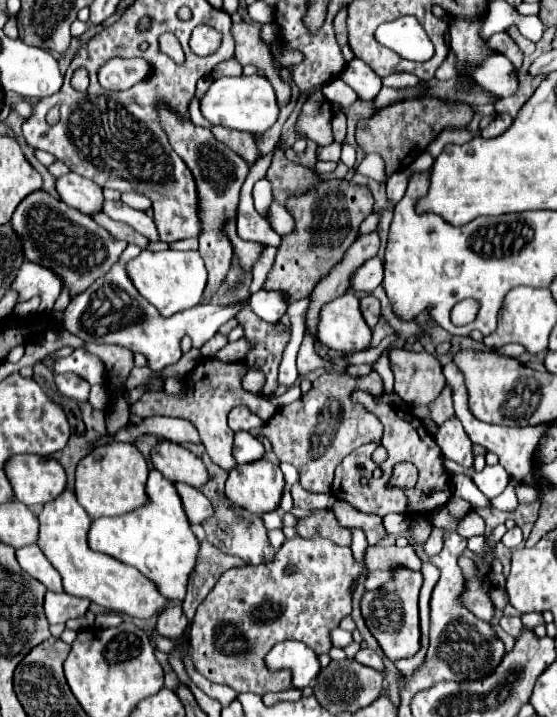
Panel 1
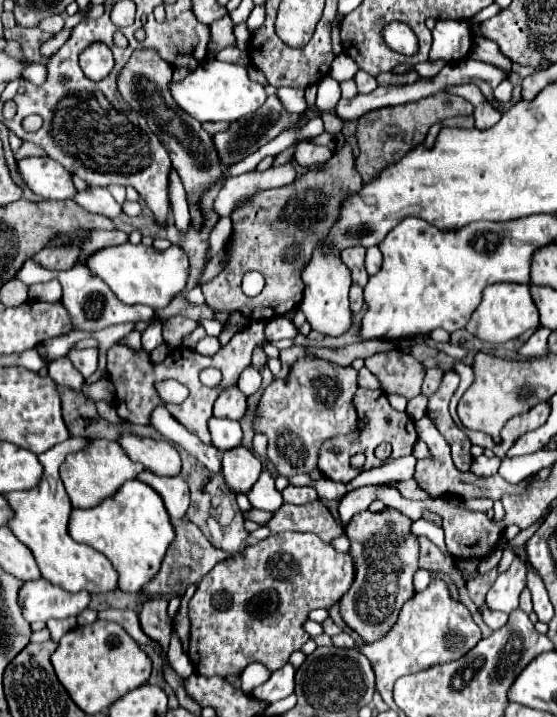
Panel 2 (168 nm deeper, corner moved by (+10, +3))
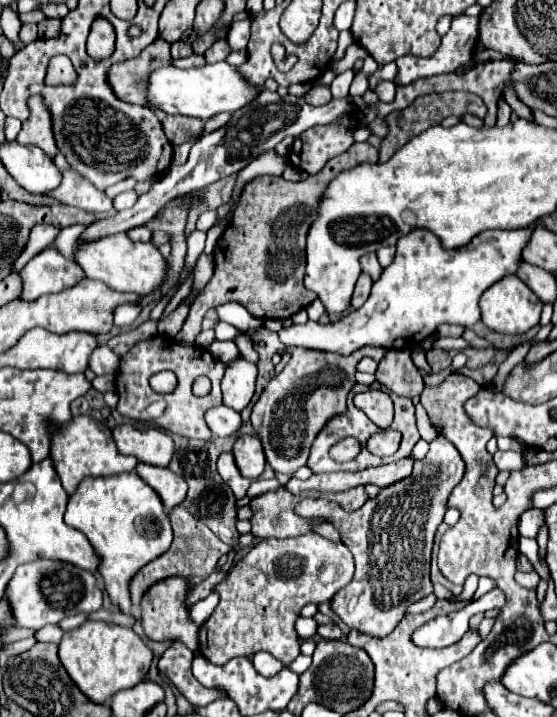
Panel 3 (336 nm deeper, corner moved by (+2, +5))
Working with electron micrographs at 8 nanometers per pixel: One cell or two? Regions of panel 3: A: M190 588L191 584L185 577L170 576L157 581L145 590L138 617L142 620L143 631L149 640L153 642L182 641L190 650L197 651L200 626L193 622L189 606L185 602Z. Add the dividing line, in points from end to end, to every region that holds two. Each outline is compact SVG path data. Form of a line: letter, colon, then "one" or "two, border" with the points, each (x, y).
A: one

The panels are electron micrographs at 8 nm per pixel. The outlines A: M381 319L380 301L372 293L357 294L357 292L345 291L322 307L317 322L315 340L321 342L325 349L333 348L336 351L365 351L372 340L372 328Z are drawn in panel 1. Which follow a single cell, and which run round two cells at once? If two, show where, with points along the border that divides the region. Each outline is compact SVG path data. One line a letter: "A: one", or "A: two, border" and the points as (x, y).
A: two, border (360, 296), (359, 308), (362, 318), (371, 328)

